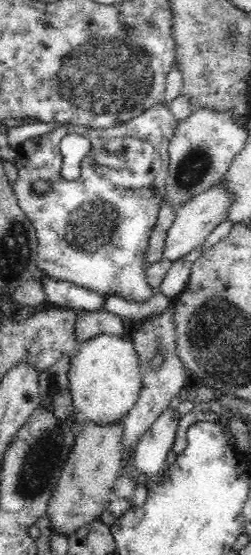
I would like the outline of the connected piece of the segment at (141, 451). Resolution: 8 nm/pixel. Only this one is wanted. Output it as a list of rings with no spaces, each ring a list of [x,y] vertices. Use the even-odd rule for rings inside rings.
[[[169,406],[136,444],[134,469],[149,478],[159,475],[161,468],[166,465],[168,452],[174,446],[178,422],[180,422],[180,414]]]

